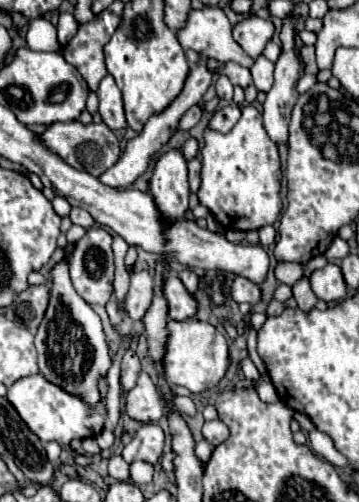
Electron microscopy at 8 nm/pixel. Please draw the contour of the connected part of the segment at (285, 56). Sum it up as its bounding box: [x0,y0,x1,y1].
[264,16,300,142]

